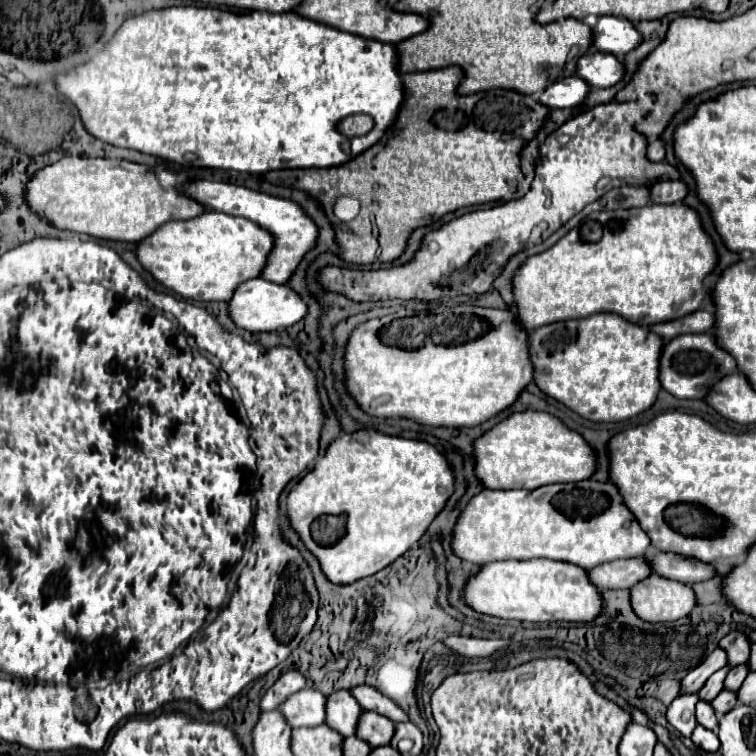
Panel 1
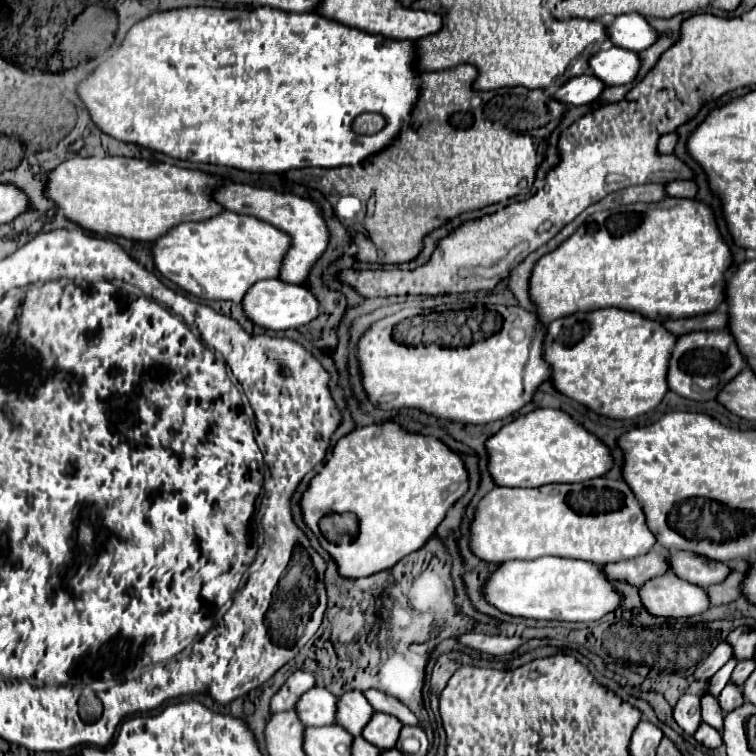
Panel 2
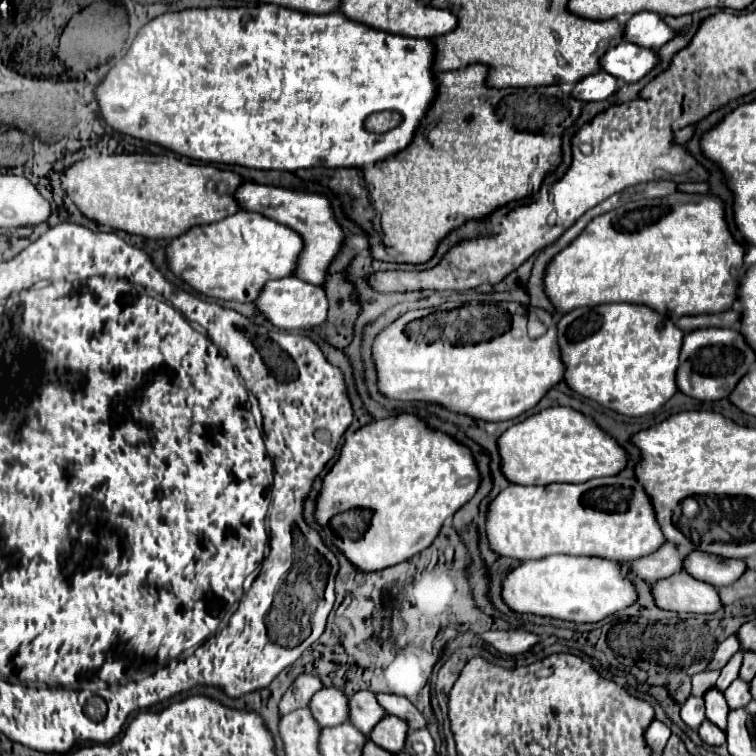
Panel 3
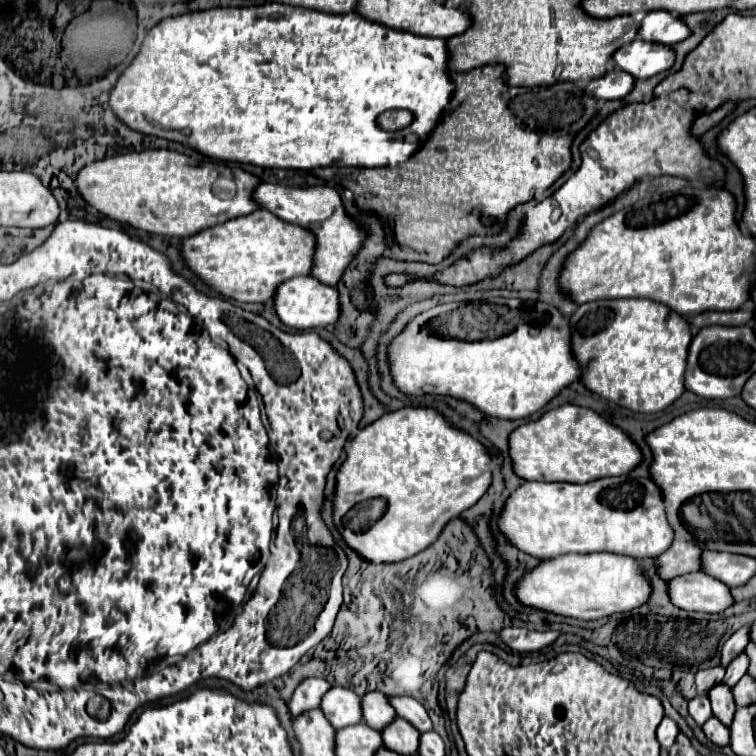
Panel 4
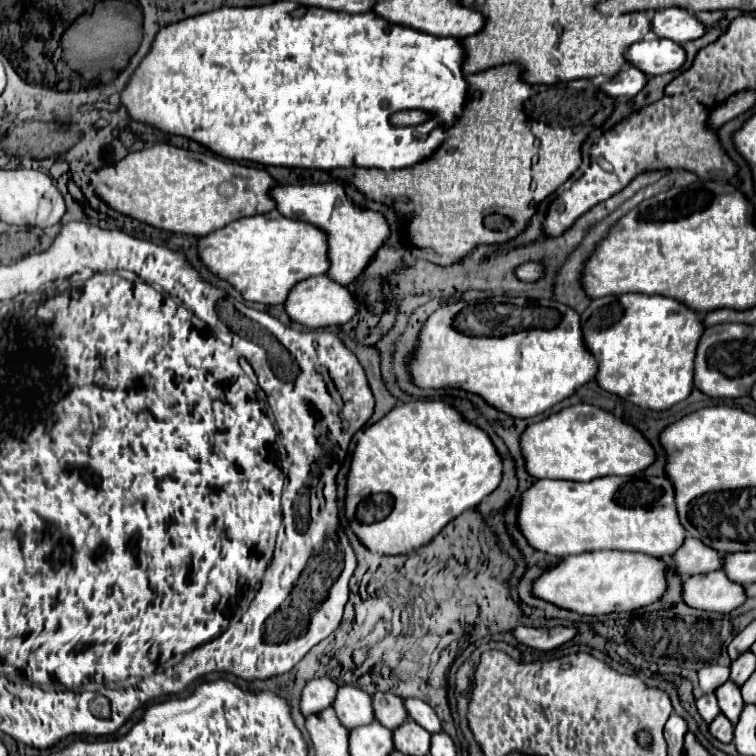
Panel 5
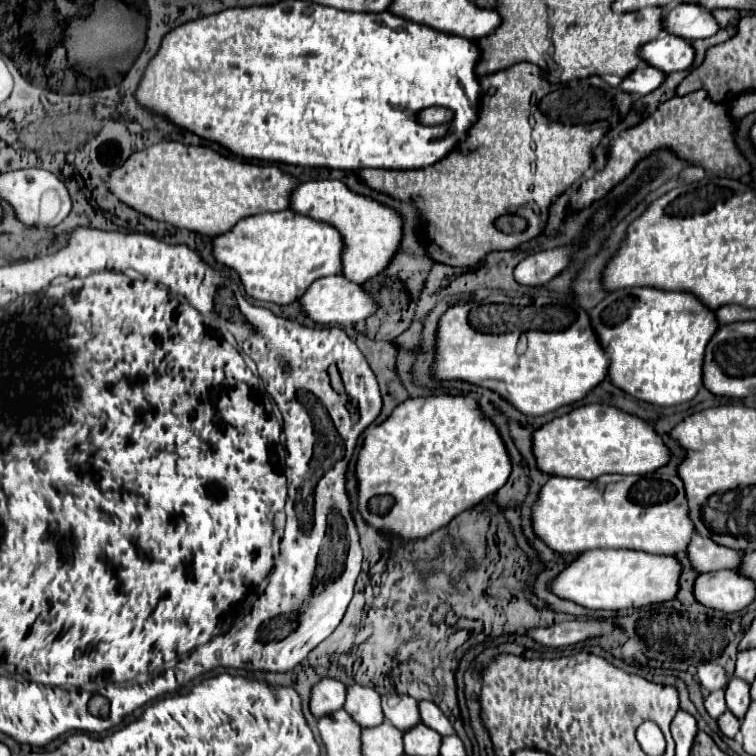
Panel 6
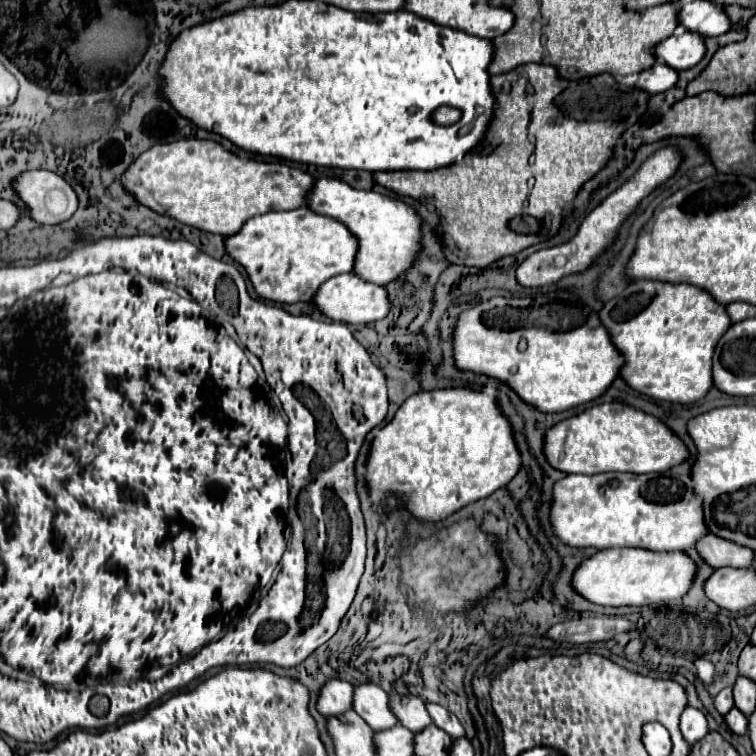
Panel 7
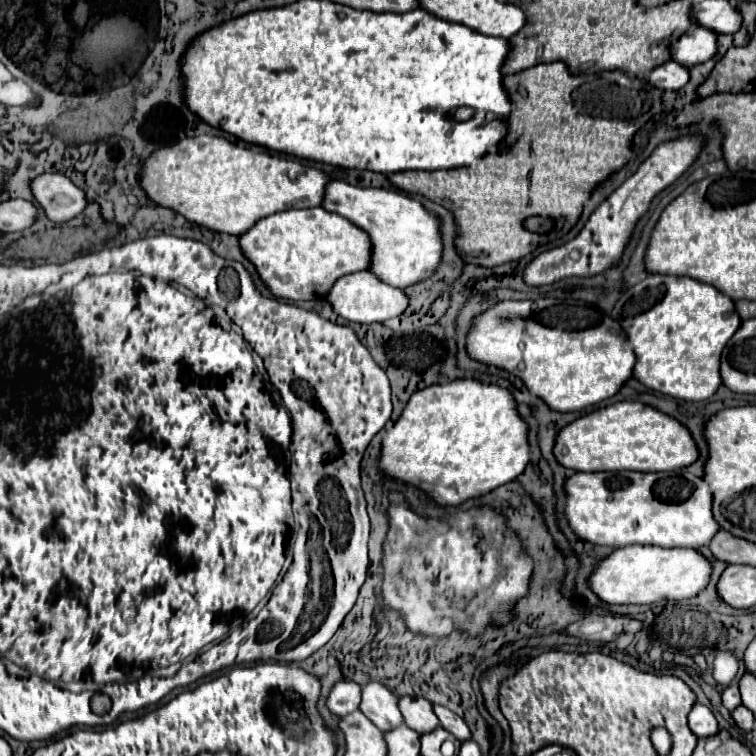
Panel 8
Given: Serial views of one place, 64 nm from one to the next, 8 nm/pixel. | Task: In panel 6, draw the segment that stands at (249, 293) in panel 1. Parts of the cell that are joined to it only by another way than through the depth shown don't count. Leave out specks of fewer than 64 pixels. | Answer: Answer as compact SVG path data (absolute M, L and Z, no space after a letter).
M326 276L316 280L306 294L302 296L302 308L306 310L306 314L316 320L318 324L338 324L338 326L352 326L356 322L362 322L370 316L374 316L378 312L378 302L376 298L364 290L360 284L352 284L348 278L344 276Z

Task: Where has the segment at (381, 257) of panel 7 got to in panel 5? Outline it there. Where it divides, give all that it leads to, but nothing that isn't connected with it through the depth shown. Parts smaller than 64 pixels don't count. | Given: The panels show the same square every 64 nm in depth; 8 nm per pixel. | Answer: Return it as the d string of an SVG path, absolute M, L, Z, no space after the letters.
M338 182L278 186L272 190L272 198L276 200L278 210L284 216L310 222L328 234L328 244L330 244L328 256L332 260L328 276L340 284L350 284L358 280L364 268L368 268L370 262L376 258L376 252L386 244L392 232L384 214L354 204L346 196L342 184Z

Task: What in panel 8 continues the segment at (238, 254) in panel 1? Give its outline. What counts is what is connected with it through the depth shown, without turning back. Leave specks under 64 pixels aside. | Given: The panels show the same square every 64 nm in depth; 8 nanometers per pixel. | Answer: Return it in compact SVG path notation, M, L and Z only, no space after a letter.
M322 206L266 216L240 236L240 246L274 296L288 300L328 296L328 288L340 276L372 266L372 240L368 240L368 234L350 224L348 218L336 216L336 212L328 212Z

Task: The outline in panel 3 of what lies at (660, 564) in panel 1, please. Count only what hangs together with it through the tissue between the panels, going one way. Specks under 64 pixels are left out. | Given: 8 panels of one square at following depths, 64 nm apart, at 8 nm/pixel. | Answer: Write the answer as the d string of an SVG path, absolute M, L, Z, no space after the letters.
M690 552L684 564L684 572L696 576L698 580L708 580L714 586L730 586L734 584L744 572L744 560L724 560L722 556L708 556L708 552Z

